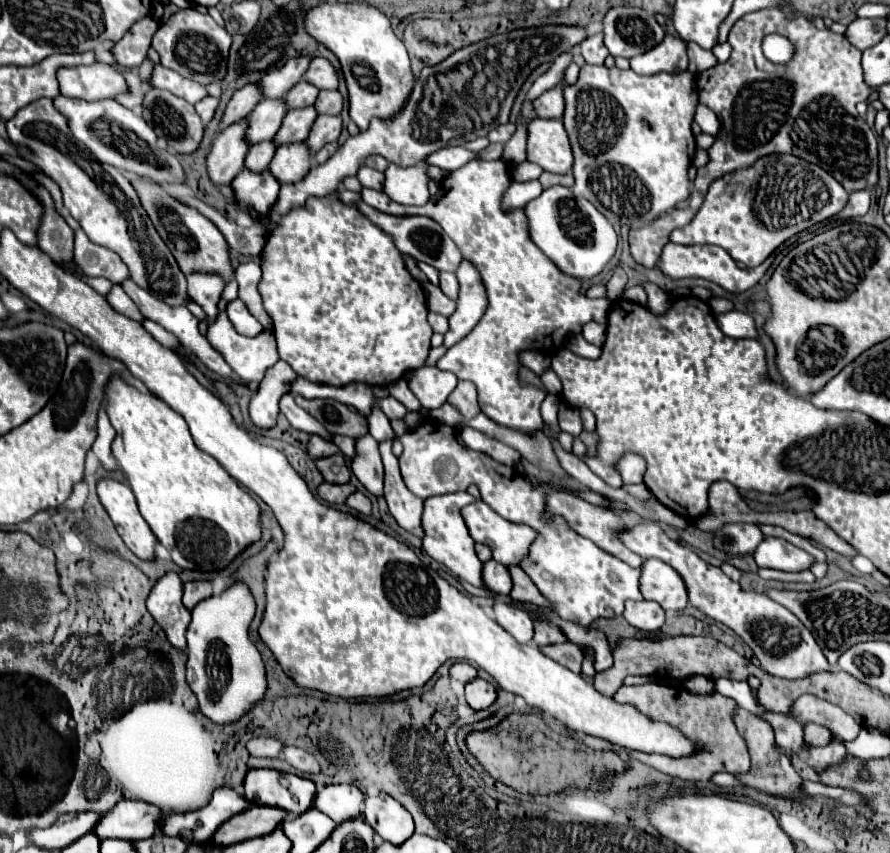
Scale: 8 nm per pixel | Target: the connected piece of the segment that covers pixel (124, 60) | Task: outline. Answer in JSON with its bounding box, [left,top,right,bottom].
[111,3,163,67]

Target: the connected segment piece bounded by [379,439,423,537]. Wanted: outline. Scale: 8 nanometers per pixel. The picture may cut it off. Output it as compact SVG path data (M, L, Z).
M391 439L379 443L379 451L385 465L385 499L387 499L389 511L405 531L417 537L423 537L423 529L421 529L423 501L405 487L403 477L399 473L397 457L391 451L391 445L393 445Z

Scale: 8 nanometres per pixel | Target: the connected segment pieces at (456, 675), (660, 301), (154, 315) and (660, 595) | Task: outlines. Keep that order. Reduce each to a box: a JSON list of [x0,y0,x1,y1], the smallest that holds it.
[[449,661,477,683],[641,281,669,313],[121,279,239,381],[639,559,687,611]]

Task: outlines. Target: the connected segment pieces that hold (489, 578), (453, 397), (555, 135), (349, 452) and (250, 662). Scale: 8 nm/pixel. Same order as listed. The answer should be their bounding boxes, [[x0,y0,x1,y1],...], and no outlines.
[[483,559,511,595],[449,381,479,421],[527,119,573,175],[331,435,353,459],[187,581,267,723]]

